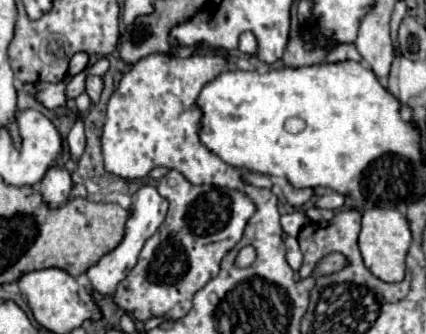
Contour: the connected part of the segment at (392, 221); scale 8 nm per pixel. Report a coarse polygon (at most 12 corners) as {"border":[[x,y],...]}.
{"border":[[396,208],[362,214],[358,246],[384,282],[404,278],[410,228]]}

